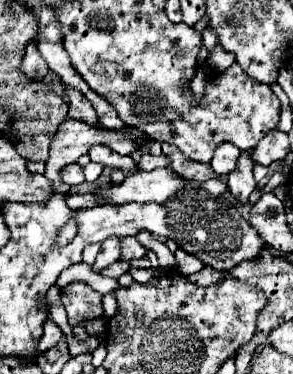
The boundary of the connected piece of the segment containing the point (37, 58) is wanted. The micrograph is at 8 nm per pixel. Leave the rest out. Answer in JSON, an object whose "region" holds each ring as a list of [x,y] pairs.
{"region":[[[32,40],[32,42],[28,44],[26,54],[24,54],[24,62],[22,62],[22,70],[24,70],[28,76],[32,76],[32,78],[42,80],[42,78],[48,74],[48,64],[44,62],[44,58],[40,56],[40,52],[38,52],[36,46],[38,46],[36,40]]]}

